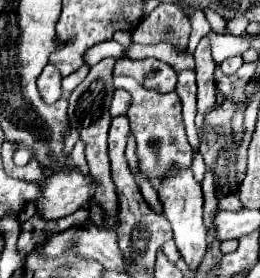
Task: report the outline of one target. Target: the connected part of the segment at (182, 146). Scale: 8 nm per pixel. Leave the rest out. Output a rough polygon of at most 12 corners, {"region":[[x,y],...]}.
{"region":[[128,76],[127,117],[148,179],[174,161],[190,167],[192,147],[176,91],[160,94]]}

